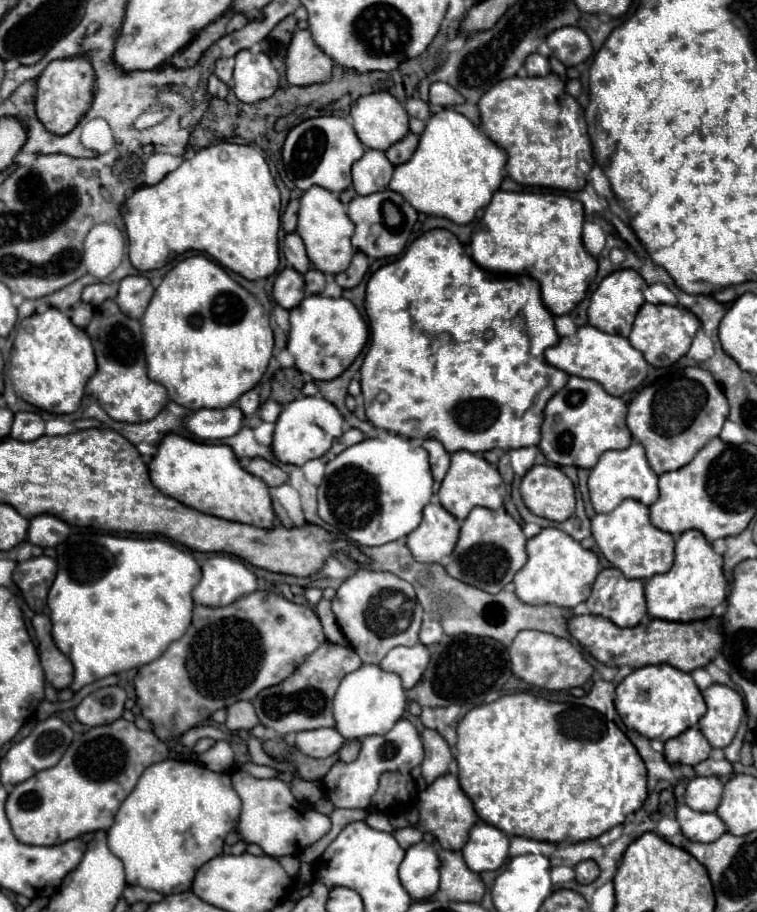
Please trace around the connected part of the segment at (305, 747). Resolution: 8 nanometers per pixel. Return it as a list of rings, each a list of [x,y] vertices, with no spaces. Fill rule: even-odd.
[[[319,728],[311,732],[299,732],[295,738],[295,746],[315,758],[327,758],[335,754],[347,740],[335,728]]]

